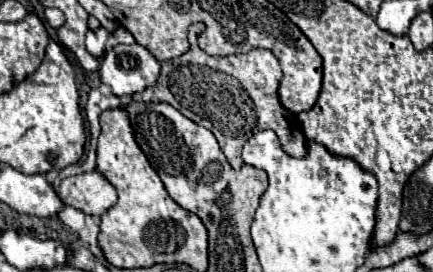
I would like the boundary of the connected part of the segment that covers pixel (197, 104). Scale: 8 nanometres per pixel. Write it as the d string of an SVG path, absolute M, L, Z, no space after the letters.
M204 24L190 26L190 50L174 60L162 62L158 84L154 88L146 88L146 92L142 92L142 100L166 102L192 122L208 128L216 136L224 156L234 170L242 168L240 152L244 142L260 130L274 130L286 154L304 158L306 136L300 130L300 122L280 104L278 98L282 70L276 56L266 48L252 48L244 54L238 54L238 58L212 58L198 46L198 36L202 34L202 30Z

